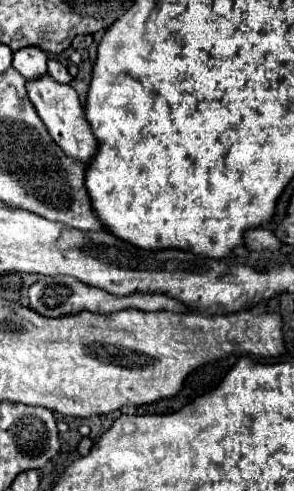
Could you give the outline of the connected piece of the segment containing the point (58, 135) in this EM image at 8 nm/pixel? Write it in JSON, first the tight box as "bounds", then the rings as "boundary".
{"bounds":[26,73,98,163],"boundary":[[[46,73],[38,79],[26,81],[26,91],[28,91],[28,97],[30,97],[36,113],[40,115],[48,133],[60,145],[60,149],[64,149],[64,153],[68,153],[70,157],[88,163],[88,159],[96,153],[98,143],[96,143],[96,139],[92,135],[92,129],[90,129],[86,117],[84,117],[84,111],[82,111],[82,105],[78,101],[78,95],[76,95],[74,87],[66,85],[66,83],[52,81],[52,77]]]}

